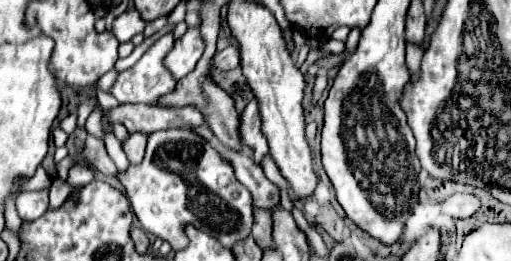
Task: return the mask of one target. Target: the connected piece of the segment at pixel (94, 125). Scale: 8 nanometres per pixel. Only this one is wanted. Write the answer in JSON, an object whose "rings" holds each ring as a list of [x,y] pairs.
{"rings":[[[93,109],[93,113],[89,115],[89,119],[87,119],[87,123],[85,123],[85,129],[87,129],[89,135],[95,135],[95,137],[99,137],[99,139],[105,139],[107,131],[105,131],[105,127],[101,125],[101,117],[99,117],[99,111],[97,111],[97,109]]]}

